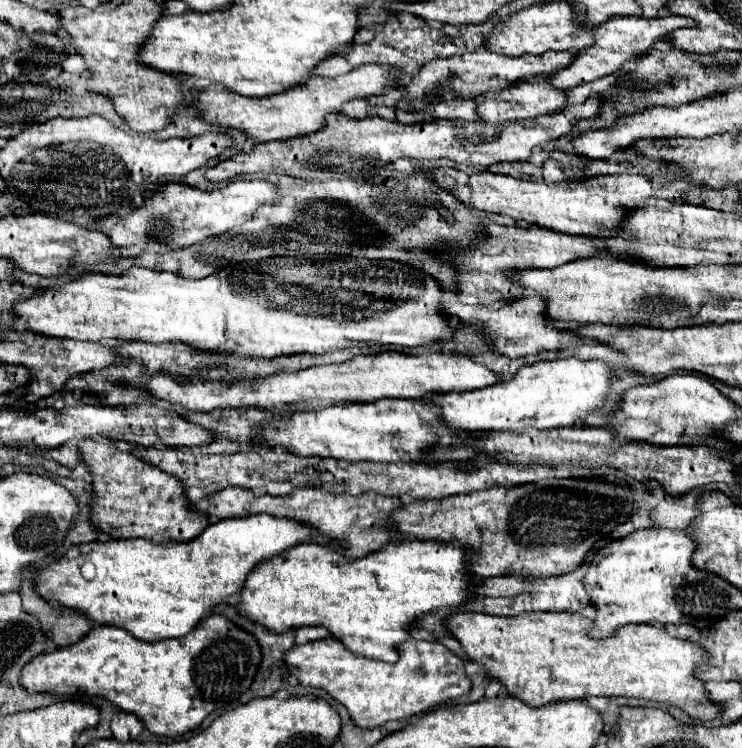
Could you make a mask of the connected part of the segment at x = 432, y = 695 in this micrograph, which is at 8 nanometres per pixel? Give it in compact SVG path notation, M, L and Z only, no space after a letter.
M325 637L305 645L295 645L287 651L285 663L301 685L325 689L331 697L341 701L355 725L369 729L381 727L391 719L405 719L427 713L439 703L453 701L471 693L473 685L465 673L465 659L451 653L437 641L415 641L399 645L399 661L385 663L351 653L339 639Z

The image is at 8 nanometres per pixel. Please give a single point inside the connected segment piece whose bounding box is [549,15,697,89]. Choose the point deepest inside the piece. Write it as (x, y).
(618, 41)

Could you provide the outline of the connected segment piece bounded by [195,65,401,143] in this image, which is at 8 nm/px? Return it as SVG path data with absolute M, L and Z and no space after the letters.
M361 65L347 75L339 77L313 77L291 91L271 97L247 97L233 91L227 91L223 85L211 85L201 91L201 99L195 97L195 105L201 111L207 123L219 123L223 127L243 129L249 137L261 141L273 139L291 139L299 135L309 135L315 129L325 127L327 115L343 113L343 105L353 99L369 101L375 95L381 95L387 87L395 87L399 81L397 67L385 65Z

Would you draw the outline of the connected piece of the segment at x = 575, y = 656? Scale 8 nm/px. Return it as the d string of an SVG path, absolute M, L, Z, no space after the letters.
M549 611L549 613L523 613L517 617L493 617L485 613L453 613L447 617L447 627L463 645L467 657L479 663L493 679L501 681L509 695L523 699L531 707L543 707L555 701L585 699L589 695L597 697L639 697L659 703L677 705L691 717L701 721L715 721L721 717L721 707L707 695L705 681L695 675L695 667L707 661L707 653L699 643L671 637L663 627L653 625L625 625L615 637L593 639L589 631L593 621L579 613Z

